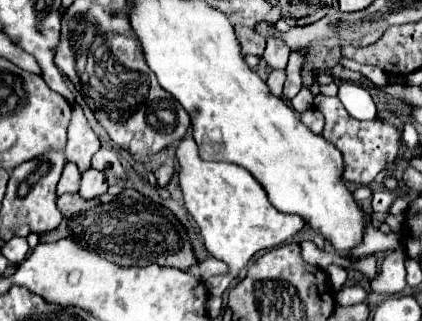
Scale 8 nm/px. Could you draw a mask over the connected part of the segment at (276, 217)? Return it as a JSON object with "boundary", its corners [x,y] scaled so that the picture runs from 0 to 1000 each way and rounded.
{"boundary":[[[455,430],[427,436],[417,492],[427,511],[427,579],[436,598],[436,629],[474,710],[483,766],[502,804],[540,822],[536,854],[502,860],[483,879],[493,910],[526,922],[545,891],[545,860],[564,860],[611,779],[664,766],[668,754],[706,729],[725,698],[720,679],[706,679],[706,667],[659,660],[630,617],[621,579],[611,579],[611,567],[583,523],[536,505],[474,498],[464,442]]]}

